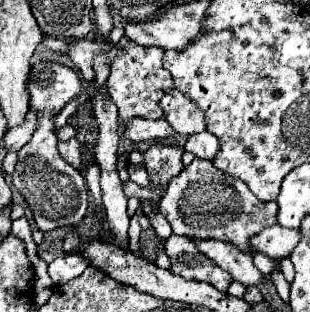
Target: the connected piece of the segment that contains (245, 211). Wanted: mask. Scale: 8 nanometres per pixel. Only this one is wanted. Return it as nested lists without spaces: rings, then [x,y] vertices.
[[[194,160],[190,166],[186,166],[174,180],[170,180],[168,190],[164,198],[160,200],[160,214],[168,220],[174,234],[188,236],[192,240],[222,240],[230,242],[236,248],[242,248],[246,254],[256,254],[254,248],[250,248],[250,236],[258,234],[266,226],[278,224],[278,204],[276,202],[262,202],[258,200],[250,190],[246,190],[246,184],[238,178],[228,178],[222,170],[218,170],[208,160]]]

